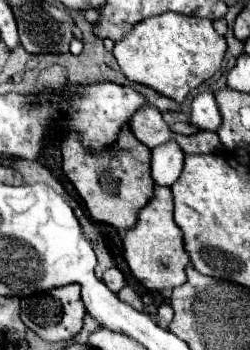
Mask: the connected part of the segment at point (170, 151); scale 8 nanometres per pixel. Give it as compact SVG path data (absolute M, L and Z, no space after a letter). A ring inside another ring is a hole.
M170 139L164 145L152 149L152 179L156 185L172 185L180 173L184 163L184 151L180 149L176 139Z

